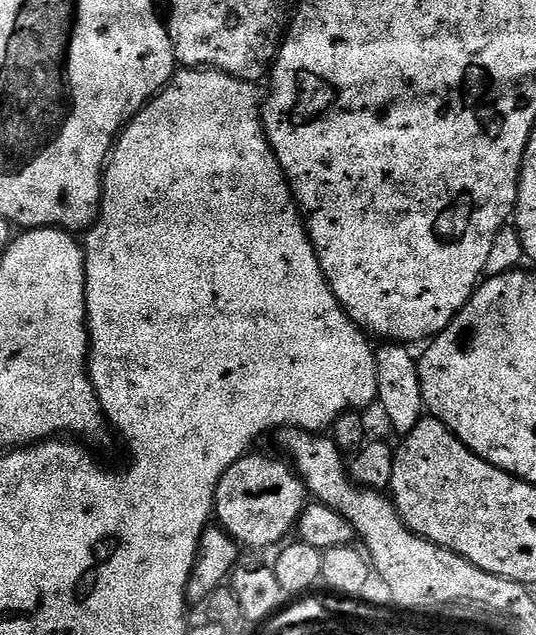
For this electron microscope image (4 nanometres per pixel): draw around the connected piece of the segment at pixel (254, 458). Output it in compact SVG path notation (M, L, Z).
M250 452L227 468L217 485L213 504L218 515L229 514L227 533L239 547L265 550L272 542L280 543L290 537L288 534L296 527L306 508L307 491L292 465L277 458L268 458L265 454Z

